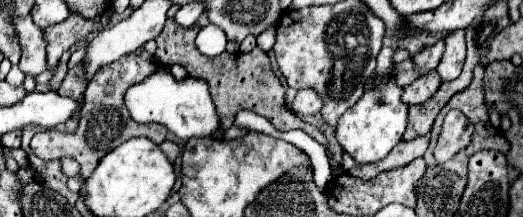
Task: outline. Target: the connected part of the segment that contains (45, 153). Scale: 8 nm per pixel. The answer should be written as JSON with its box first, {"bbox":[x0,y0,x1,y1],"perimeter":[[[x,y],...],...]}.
{"bbox":[31,54,169,178],"perimeter":[[[127,54],[127,56],[115,60],[107,66],[101,66],[85,90],[77,130],[73,134],[65,134],[65,132],[59,132],[55,128],[37,132],[37,136],[31,140],[31,150],[41,160],[55,160],[55,158],[65,158],[65,156],[73,158],[81,166],[81,176],[87,178],[95,170],[95,164],[99,164],[99,160],[109,150],[113,150],[115,146],[123,144],[129,138],[145,136],[149,140],[155,140],[155,144],[161,144],[167,136],[167,128],[161,124],[137,124],[127,114],[127,108],[123,104],[123,96],[125,96],[127,88],[131,88],[133,84],[141,84],[147,76],[151,76],[159,68],[169,70],[169,64],[159,64],[155,60],[143,60],[139,54]]]}

